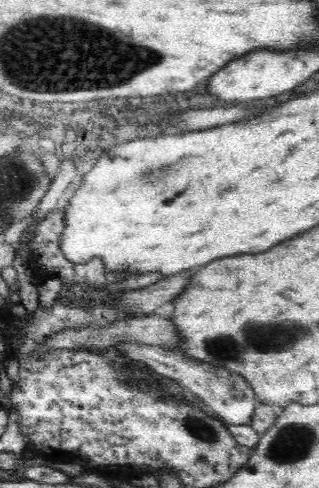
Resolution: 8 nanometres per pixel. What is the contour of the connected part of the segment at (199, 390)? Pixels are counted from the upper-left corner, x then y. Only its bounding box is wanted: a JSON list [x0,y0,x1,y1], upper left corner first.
[112,343,258,425]

